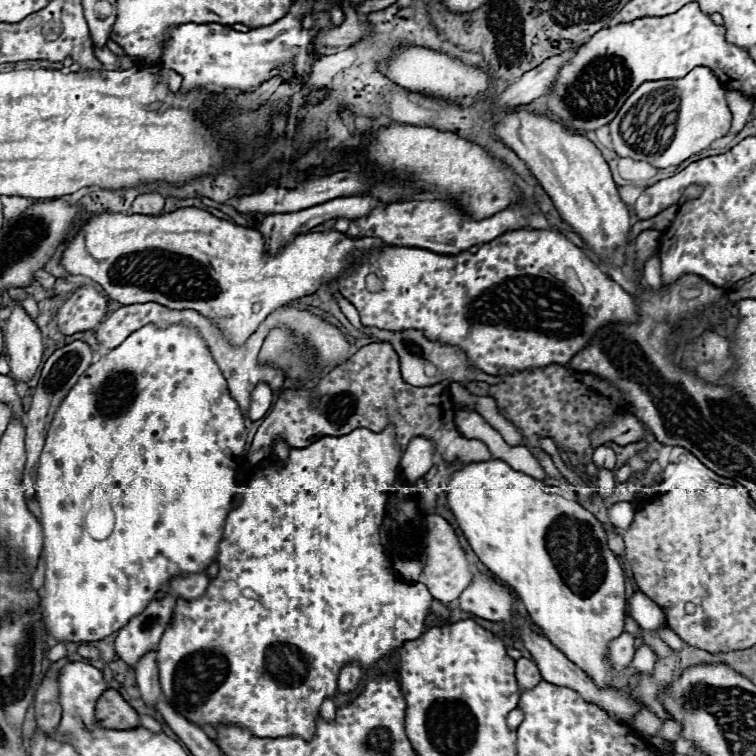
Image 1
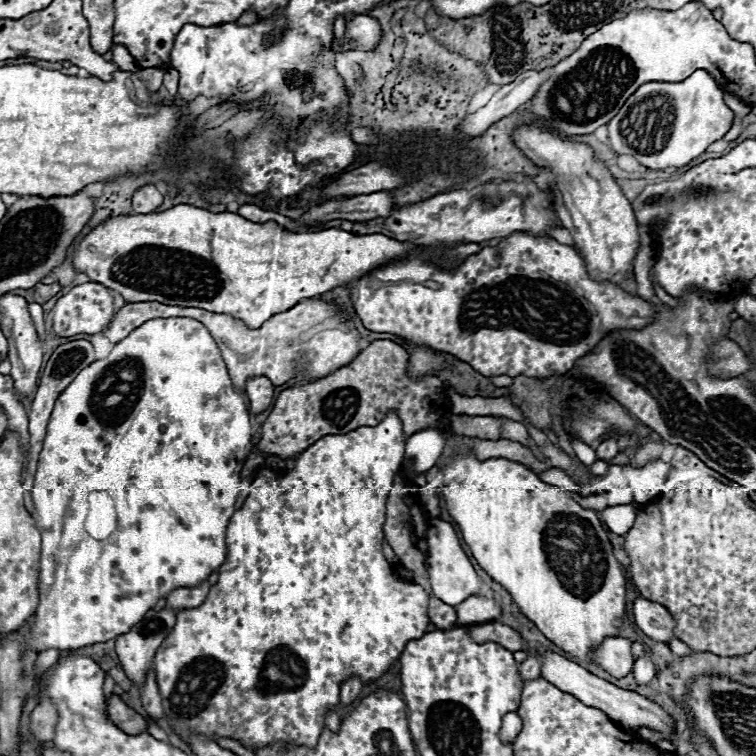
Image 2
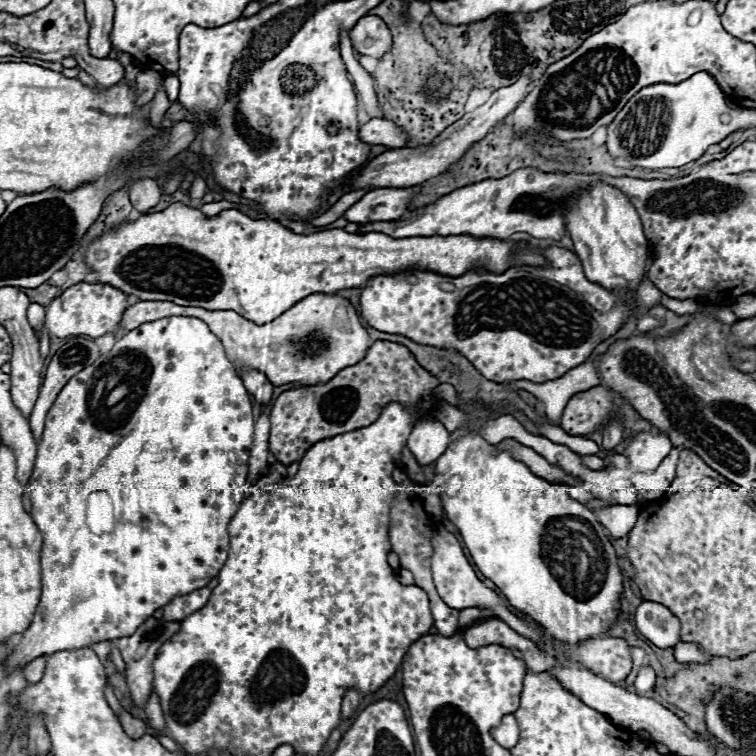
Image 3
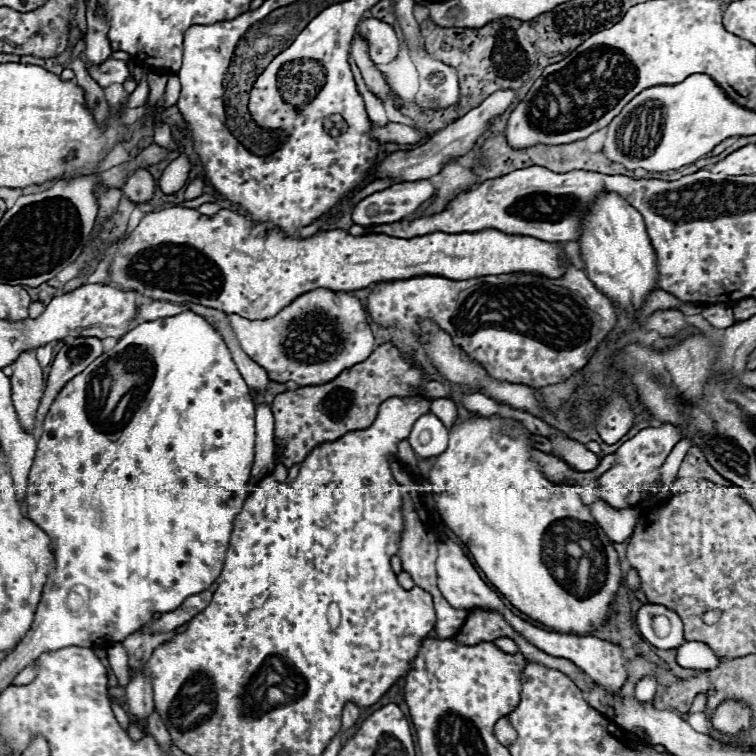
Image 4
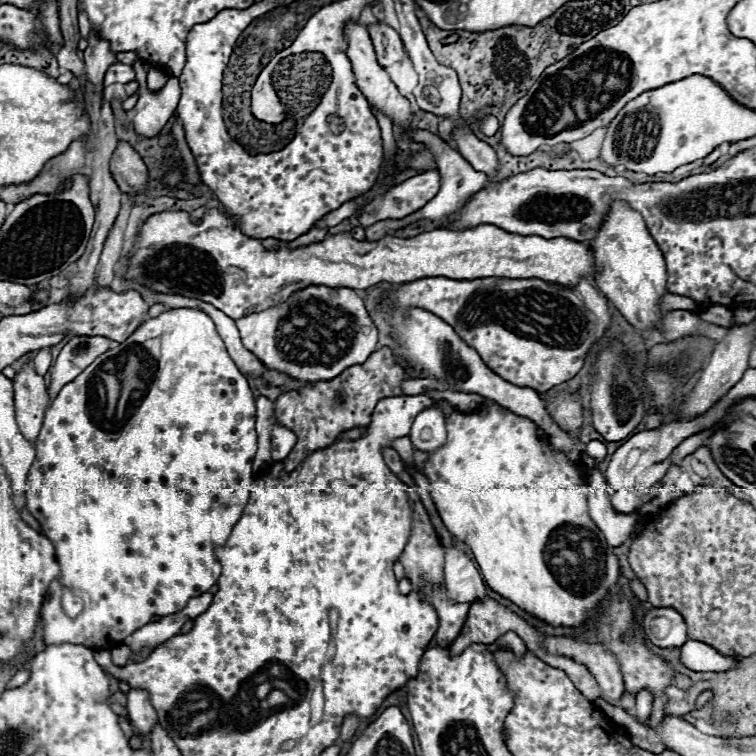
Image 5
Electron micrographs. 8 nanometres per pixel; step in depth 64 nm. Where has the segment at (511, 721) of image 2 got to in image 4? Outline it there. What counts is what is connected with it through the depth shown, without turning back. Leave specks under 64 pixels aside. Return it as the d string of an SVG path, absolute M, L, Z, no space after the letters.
M498 722L496 726L498 726L498 728L494 730L494 736L498 738L498 742L500 742L502 746L510 746L510 744L514 744L516 730L512 728L512 724L510 724L510 722Z

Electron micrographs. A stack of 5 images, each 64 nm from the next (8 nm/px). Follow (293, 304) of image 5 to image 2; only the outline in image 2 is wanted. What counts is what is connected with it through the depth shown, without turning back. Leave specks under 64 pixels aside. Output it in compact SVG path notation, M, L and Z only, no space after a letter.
M316 298L304 300L282 314L274 314L260 328L254 328L254 330L244 328L242 322L236 322L230 316L206 312L200 308L166 306L160 302L134 302L134 304L122 306L114 314L106 330L102 330L102 334L112 344L118 344L122 338L126 338L126 334L130 334L130 330L136 330L138 326L142 326L142 322L148 322L154 318L198 318L198 322L202 322L210 330L214 342L218 344L226 370L230 374L230 380L234 388L242 394L244 394L246 382L254 376L266 376L274 386L282 386L284 382L288 382L292 376L300 372L304 374L312 372L310 376L324 378L334 370L350 364L360 352L360 346L358 346L360 336L354 330L352 320L348 326L336 314L332 304L326 304Z

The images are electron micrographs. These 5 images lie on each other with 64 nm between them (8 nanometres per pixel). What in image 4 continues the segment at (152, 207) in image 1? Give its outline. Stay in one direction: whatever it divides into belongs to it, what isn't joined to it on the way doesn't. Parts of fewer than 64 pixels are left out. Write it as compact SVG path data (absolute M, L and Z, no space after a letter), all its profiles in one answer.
M140 168L136 170L124 184L122 192L134 202L134 204L148 204L152 202L152 196L154 196L154 190L156 190L156 182L154 178L150 176L148 170Z

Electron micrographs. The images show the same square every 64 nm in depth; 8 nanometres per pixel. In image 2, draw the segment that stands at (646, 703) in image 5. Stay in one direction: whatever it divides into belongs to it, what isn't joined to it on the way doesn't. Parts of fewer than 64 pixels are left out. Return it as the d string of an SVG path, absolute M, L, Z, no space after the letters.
M644 652L636 662L634 662L634 676L638 684L648 684L656 674L656 666L650 660L650 656Z

